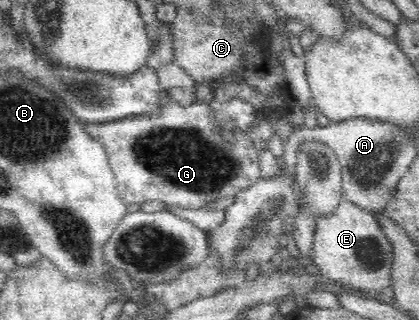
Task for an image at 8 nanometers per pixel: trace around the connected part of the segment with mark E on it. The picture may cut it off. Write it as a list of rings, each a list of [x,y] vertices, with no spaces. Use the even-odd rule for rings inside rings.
[[[343,198],[333,215],[317,218],[313,252],[314,265],[326,281],[367,296],[390,297],[393,246],[379,220],[366,209]]]

